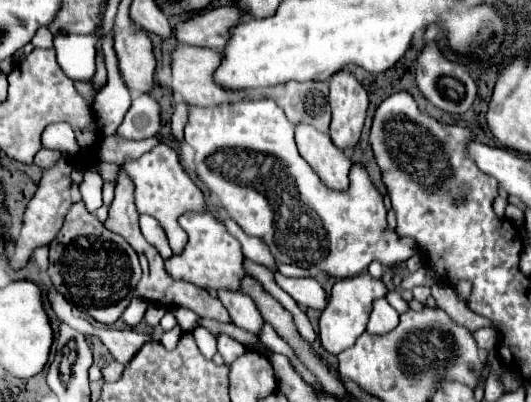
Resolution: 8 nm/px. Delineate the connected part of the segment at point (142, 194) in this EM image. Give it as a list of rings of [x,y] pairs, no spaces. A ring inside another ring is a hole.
[[[159,143],[149,152],[145,152],[141,158],[127,162],[125,170],[135,184],[135,204],[139,208],[139,212],[149,214],[149,216],[159,220],[159,224],[167,232],[169,246],[173,248],[175,254],[179,254],[187,244],[187,232],[179,226],[177,218],[185,212],[199,212],[201,214],[207,210],[205,196],[193,184],[193,180],[185,174],[185,170],[181,168],[179,154],[173,148],[169,148],[167,144]]]

